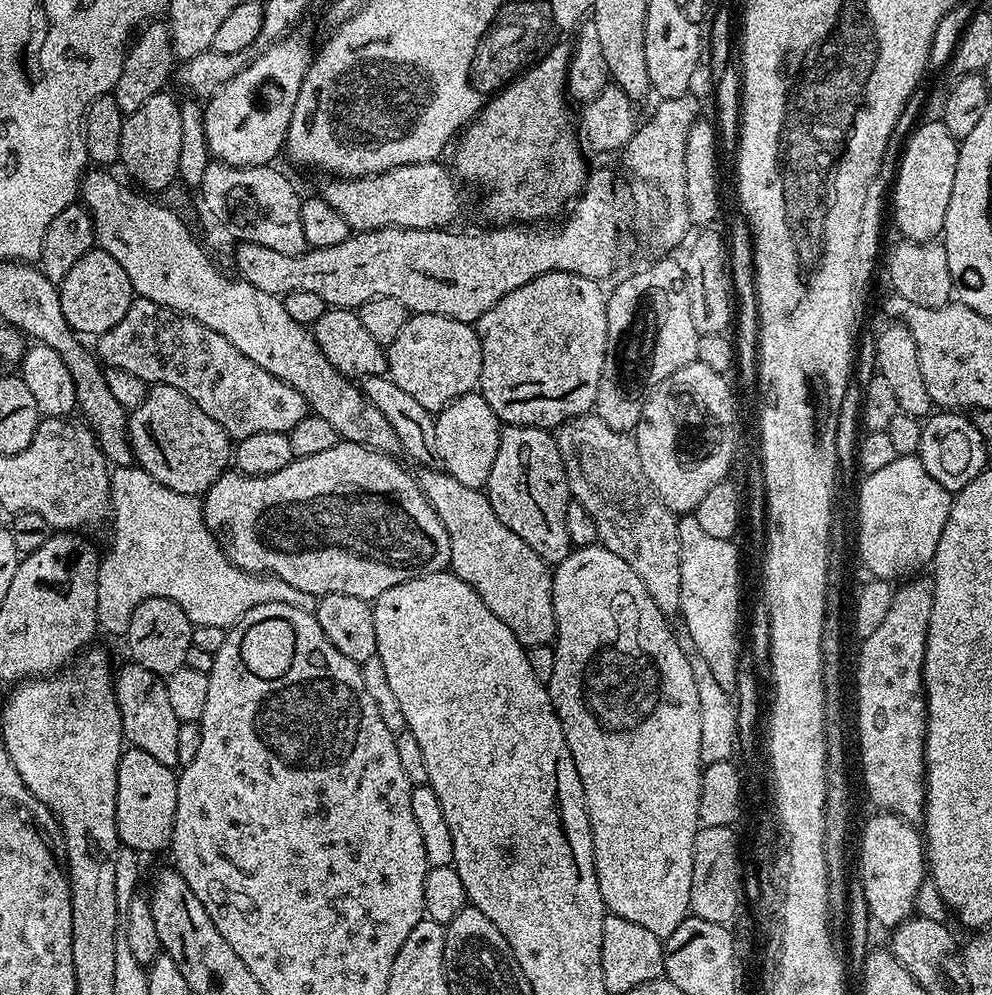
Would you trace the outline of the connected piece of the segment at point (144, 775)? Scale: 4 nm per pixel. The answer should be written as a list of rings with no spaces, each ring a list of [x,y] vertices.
[[[129,747],[118,762],[118,794],[116,795],[116,829],[123,847],[137,854],[160,852],[172,843],[172,827],[178,802],[177,773],[162,766],[158,758],[146,750]]]

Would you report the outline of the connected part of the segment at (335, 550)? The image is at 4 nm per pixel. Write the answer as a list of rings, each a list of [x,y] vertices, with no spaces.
[[[337,442],[330,446],[330,450],[322,450],[322,454],[292,459],[274,474],[246,476],[239,470],[229,470],[216,479],[202,497],[204,521],[220,544],[220,549],[228,555],[228,560],[244,572],[277,576],[282,582],[290,582],[290,586],[314,594],[318,598],[326,594],[354,594],[354,598],[375,602],[383,592],[390,590],[390,586],[398,586],[407,580],[418,580],[426,574],[445,571],[452,562],[450,538],[446,534],[446,526],[442,526],[442,518],[434,514],[434,506],[430,506],[426,494],[422,494],[419,479],[415,475],[411,476],[396,459],[395,455],[375,452],[365,444]]]

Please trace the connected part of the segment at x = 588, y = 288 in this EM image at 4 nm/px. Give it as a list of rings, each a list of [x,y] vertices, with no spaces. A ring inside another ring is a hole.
[[[547,272],[518,290],[510,290],[474,327],[482,346],[482,370],[478,391],[490,402],[490,410],[505,425],[534,426],[555,430],[575,416],[589,415],[595,409],[598,386],[606,358],[606,292],[597,281],[570,274]]]

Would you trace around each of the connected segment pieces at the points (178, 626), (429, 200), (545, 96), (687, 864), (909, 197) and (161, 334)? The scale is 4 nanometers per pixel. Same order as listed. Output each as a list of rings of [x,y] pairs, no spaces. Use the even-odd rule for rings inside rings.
[[[161,596],[146,598],[136,607],[128,623],[126,641],[128,640],[128,652],[132,655],[129,657],[156,676],[166,678],[174,674],[174,670],[184,667],[186,650],[190,650],[192,645],[193,627],[182,606]]]
[[[443,163],[407,164],[379,172],[373,176],[354,176],[351,178],[325,179],[322,195],[342,218],[346,218],[349,229],[353,233],[369,232],[379,228],[442,228],[447,229],[456,220],[460,212],[460,188],[457,177],[443,168]]]
[[[561,42],[551,48],[538,63],[501,88],[459,133],[458,143],[455,145],[455,175],[465,185],[481,184],[492,191],[488,196],[488,208],[496,215],[497,225],[504,226],[509,222],[540,222],[543,221],[540,220],[543,216],[559,217],[566,206],[571,205],[583,193],[588,183],[590,168],[584,165],[584,156],[576,145],[575,134],[572,133],[572,116],[568,113],[570,100],[566,89],[570,48],[566,44]]]
[[[599,543],[588,548],[576,548],[563,562],[555,565],[552,572],[552,597],[554,598],[554,618],[556,619],[556,639],[554,647],[554,674],[550,674],[547,684],[554,710],[562,722],[562,730],[566,738],[566,746],[570,746],[570,754],[574,758],[574,766],[578,770],[578,778],[584,791],[584,805],[588,811],[588,821],[592,827],[592,853],[598,878],[598,890],[602,894],[605,909],[618,918],[627,918],[630,922],[638,922],[638,926],[646,926],[650,934],[667,938],[682,926],[682,922],[690,914],[690,882],[694,874],[694,842],[700,833],[701,823],[698,814],[700,801],[701,753],[701,711],[698,704],[696,683],[693,671],[678,646],[676,632],[671,628],[669,617],[658,610],[654,598],[646,594],[646,586],[642,586],[642,578],[618,558],[610,550]]]
[[[939,119],[932,120],[929,124],[922,124],[907,137],[903,146],[903,153],[899,159],[898,171],[894,179],[896,193],[891,193],[890,208],[892,204],[892,212],[896,215],[896,228],[901,232],[899,235],[903,239],[932,242],[944,230],[946,206],[950,206],[950,190],[954,190],[954,170],[958,166],[960,145]]]
[[[133,299],[122,322],[118,322],[118,326],[110,326],[110,330],[103,332],[95,344],[95,355],[108,368],[126,370],[148,386],[165,384],[174,386],[174,390],[182,390],[182,394],[186,394],[198,407],[206,410],[206,414],[210,414],[210,418],[214,418],[218,426],[225,428],[236,442],[242,438],[250,438],[250,434],[262,434],[262,430],[289,433],[310,412],[308,403],[304,401],[302,394],[298,394],[298,390],[286,386],[278,378],[262,370],[262,366],[250,362],[250,358],[246,358],[246,354],[242,354],[238,346],[230,346],[230,342],[226,342],[222,334],[210,330],[210,326],[202,326],[202,322],[194,318],[163,308],[149,300]]]

